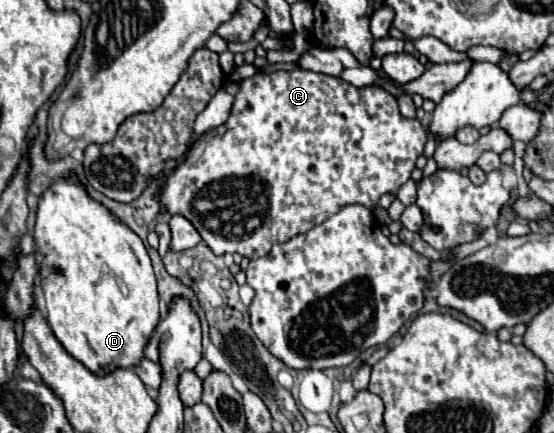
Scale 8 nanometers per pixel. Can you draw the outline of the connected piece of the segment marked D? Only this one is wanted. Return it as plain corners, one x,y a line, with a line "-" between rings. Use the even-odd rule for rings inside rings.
65,177
65,183
53,181
39,199
33,237
41,249
39,267
47,303
47,321
63,349
95,375
117,367
137,367
143,359
143,349
159,323
157,281
143,241
127,225
117,221
109,209
93,201
73,177
-
104,267
109,273
101,275

